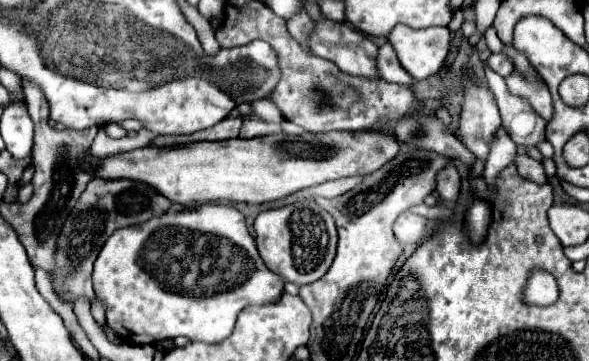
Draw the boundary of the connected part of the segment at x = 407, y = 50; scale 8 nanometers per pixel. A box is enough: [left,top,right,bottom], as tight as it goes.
[386,24,450,80]

